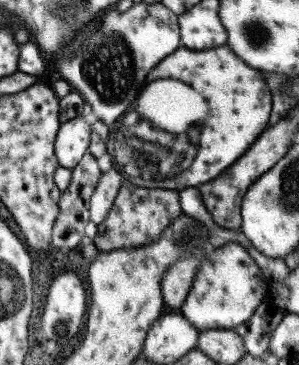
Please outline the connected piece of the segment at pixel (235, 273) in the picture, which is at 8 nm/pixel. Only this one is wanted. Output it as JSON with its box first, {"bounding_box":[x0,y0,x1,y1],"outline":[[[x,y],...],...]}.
{"bounding_box":[179,242,268,330],"outline":[[[227,242],[204,255],[179,314],[196,330],[231,330],[244,323],[264,302],[268,281],[238,242]]]}

